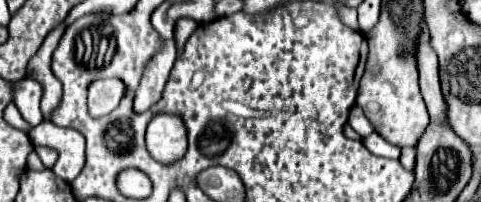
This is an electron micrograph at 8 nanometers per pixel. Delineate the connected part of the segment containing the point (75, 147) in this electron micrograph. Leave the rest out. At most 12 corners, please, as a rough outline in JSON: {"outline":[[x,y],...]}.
{"outline":[[53,122],[35,128],[35,144],[59,154],[53,172],[73,182],[85,164],[85,138]]}

